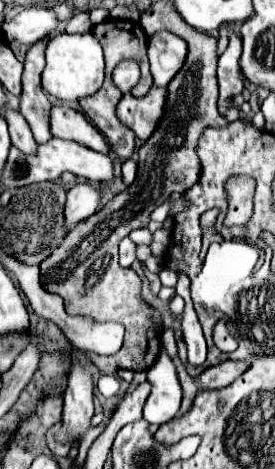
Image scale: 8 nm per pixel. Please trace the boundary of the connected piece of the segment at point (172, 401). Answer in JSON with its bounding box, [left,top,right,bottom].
[143,349,181,425]

